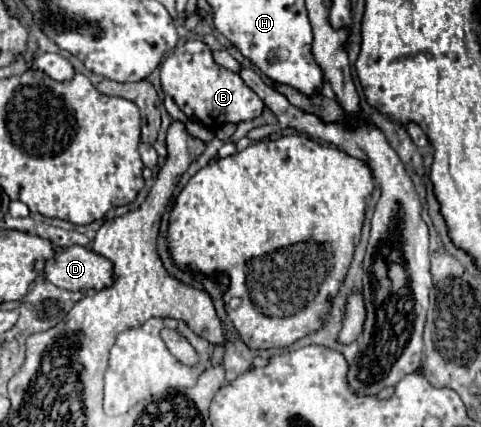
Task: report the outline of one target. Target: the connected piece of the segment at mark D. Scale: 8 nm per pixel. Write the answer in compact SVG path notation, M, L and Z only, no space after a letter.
M68 246L46 262L44 276L64 290L102 290L112 284L112 264L84 246Z

